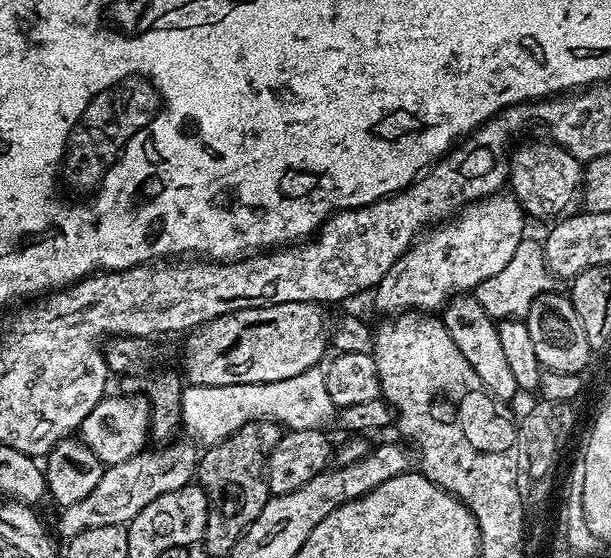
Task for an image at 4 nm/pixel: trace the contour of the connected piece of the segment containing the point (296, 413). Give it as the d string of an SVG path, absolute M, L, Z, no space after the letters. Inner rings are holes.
M319 365L281 381L221 387L188 384L181 392L182 426L190 438L207 447L225 441L248 424L277 421L288 430L321 429L331 423L336 414L337 406L327 390L325 370Z

